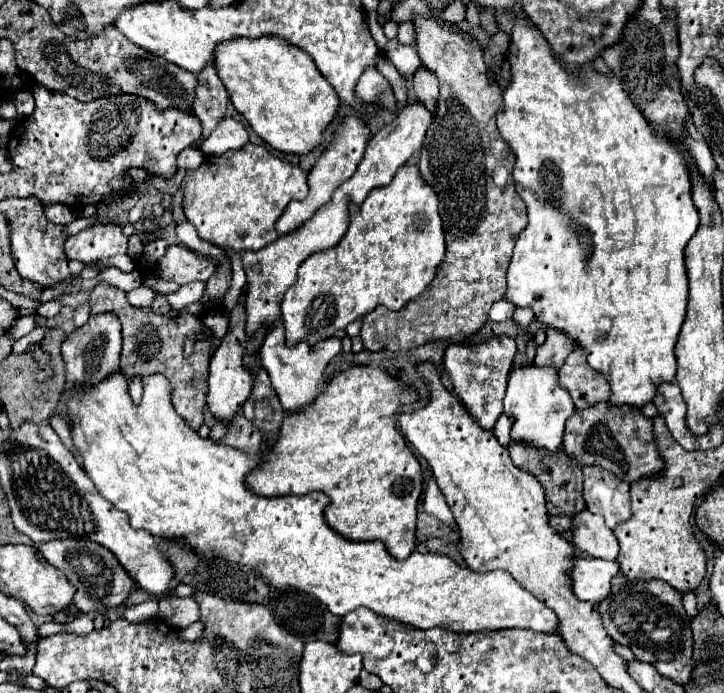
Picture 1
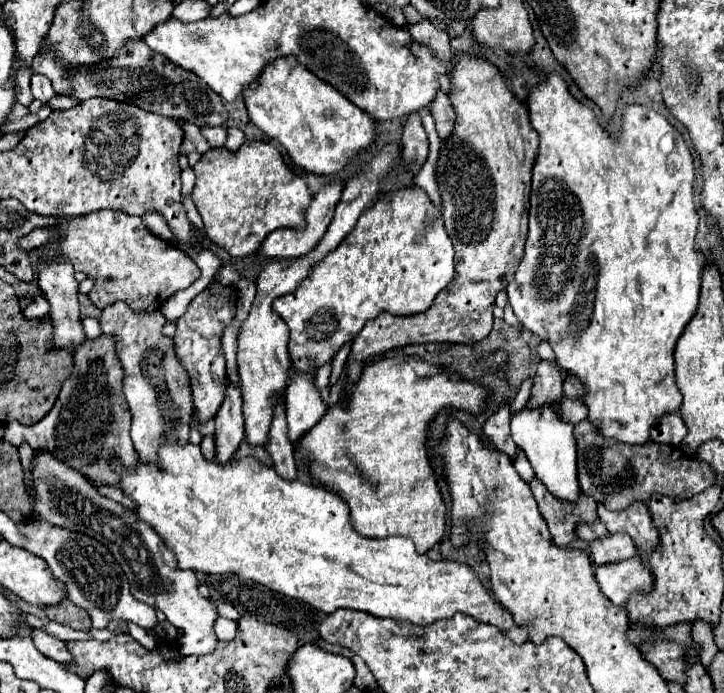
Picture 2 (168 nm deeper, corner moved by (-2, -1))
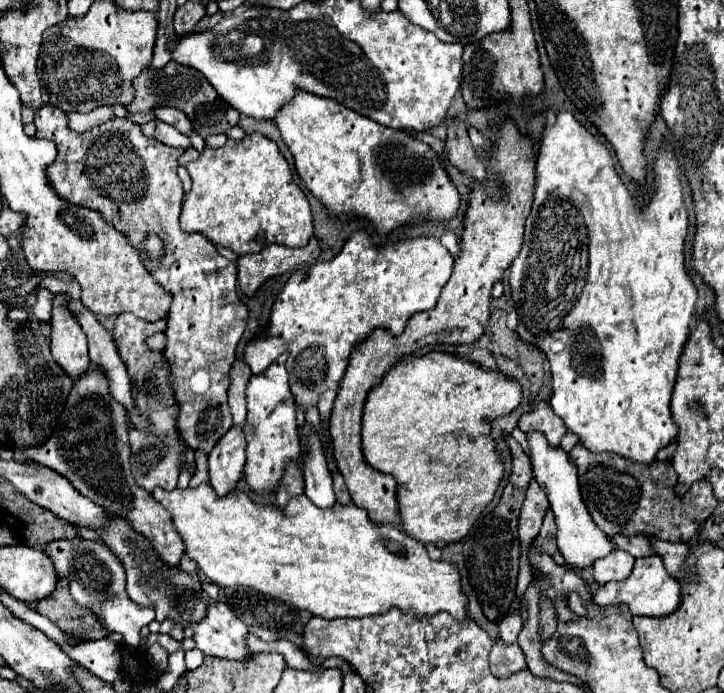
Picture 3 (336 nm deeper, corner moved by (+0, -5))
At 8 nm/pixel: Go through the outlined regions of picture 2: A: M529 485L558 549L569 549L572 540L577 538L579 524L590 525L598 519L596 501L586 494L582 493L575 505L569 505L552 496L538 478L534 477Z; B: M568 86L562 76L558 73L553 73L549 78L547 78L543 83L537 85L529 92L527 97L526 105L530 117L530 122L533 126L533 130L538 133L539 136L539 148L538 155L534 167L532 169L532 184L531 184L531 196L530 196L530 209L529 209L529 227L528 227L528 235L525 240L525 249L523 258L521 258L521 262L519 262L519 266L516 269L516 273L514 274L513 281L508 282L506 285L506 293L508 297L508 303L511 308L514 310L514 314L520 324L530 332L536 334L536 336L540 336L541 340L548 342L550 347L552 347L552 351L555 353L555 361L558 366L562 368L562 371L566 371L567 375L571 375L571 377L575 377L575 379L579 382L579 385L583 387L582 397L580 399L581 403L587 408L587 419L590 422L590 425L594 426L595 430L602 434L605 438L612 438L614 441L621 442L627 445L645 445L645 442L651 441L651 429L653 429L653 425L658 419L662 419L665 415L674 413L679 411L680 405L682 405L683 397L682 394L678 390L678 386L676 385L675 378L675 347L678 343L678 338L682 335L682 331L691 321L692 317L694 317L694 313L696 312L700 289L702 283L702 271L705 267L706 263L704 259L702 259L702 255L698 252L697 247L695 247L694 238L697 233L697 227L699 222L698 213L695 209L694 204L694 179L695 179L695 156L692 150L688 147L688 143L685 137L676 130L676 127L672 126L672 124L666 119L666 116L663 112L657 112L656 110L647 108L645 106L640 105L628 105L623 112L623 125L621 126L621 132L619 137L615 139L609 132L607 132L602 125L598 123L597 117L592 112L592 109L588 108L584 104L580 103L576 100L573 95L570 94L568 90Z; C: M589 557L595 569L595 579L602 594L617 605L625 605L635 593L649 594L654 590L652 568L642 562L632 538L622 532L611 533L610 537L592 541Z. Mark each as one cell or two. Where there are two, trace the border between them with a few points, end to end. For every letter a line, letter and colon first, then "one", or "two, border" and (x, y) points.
A: one
B: one
C: two, border (638, 554), (625, 560), (616, 561), (612, 564), (598, 565), (594, 568)

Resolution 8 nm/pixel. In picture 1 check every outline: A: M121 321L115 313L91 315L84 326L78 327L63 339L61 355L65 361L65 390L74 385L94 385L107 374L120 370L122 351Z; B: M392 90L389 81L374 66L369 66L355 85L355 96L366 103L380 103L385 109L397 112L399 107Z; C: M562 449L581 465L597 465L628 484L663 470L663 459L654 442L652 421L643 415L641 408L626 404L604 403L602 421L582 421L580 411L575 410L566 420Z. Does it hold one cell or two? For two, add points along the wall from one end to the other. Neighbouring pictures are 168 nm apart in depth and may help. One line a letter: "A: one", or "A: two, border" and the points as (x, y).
A: one
B: one
C: one

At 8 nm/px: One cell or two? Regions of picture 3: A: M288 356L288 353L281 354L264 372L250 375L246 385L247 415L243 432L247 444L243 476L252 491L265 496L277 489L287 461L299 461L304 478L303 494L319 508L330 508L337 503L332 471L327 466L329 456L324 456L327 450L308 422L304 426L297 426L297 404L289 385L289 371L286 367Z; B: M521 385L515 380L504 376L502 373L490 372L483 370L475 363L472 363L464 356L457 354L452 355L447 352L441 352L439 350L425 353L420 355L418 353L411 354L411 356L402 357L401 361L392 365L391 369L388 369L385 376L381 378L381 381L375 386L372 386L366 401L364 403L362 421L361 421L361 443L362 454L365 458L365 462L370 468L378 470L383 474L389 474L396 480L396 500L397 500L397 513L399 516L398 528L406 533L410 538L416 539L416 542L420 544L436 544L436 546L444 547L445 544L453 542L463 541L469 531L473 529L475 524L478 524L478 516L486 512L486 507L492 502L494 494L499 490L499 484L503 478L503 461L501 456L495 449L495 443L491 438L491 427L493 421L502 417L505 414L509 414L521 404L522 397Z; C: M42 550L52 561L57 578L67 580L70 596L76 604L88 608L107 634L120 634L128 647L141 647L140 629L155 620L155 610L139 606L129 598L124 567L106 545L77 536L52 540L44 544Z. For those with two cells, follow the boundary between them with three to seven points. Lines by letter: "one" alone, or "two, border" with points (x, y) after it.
A: two, border (297, 426), (296, 434), (300, 448), (299, 460)
B: one
C: one

